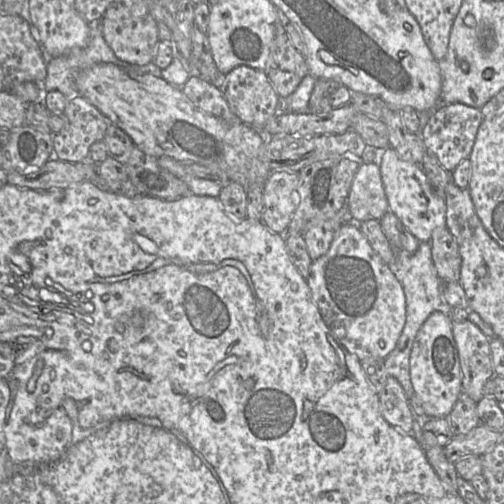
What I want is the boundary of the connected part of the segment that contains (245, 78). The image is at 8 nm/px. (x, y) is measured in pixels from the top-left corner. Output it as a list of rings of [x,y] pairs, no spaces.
[[[246,65],[237,66],[225,75],[220,91],[232,113],[243,123],[257,130],[262,130],[267,122],[280,111],[280,97],[264,70],[257,70]]]

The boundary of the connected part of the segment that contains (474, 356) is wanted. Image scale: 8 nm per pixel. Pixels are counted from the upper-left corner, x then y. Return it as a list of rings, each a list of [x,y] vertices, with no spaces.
[[[468,319],[452,321],[452,332],[460,358],[462,389],[477,403],[484,397],[485,383],[495,376],[491,340]]]

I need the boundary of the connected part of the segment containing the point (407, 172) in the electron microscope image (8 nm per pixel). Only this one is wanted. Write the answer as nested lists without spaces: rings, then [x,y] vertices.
[[[387,147],[380,153],[378,165],[389,211],[397,216],[404,227],[415,236],[419,242],[430,242],[433,234],[437,230],[446,227],[445,199],[434,191],[427,176],[418,164],[402,160],[393,148]]]

